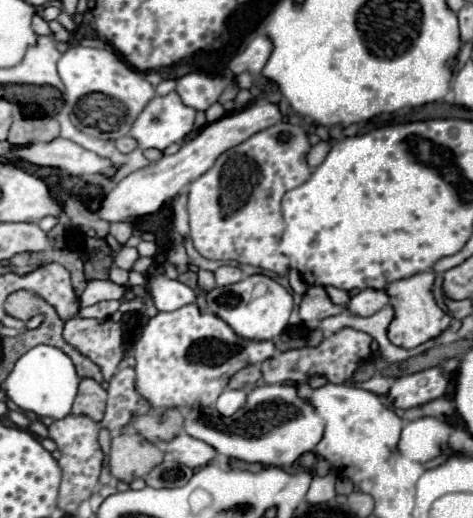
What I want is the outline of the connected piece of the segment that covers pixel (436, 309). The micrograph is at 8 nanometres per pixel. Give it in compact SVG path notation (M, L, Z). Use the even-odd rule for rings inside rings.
M421 272L411 278L391 282L385 288L385 292L389 296L389 304L395 308L395 320L389 326L389 340L393 344L403 346L403 348L415 348L415 346L427 342L429 338L441 336L449 328L451 318L445 314L445 310L441 306L437 306L433 292L431 292L433 284L435 284L435 274Z

